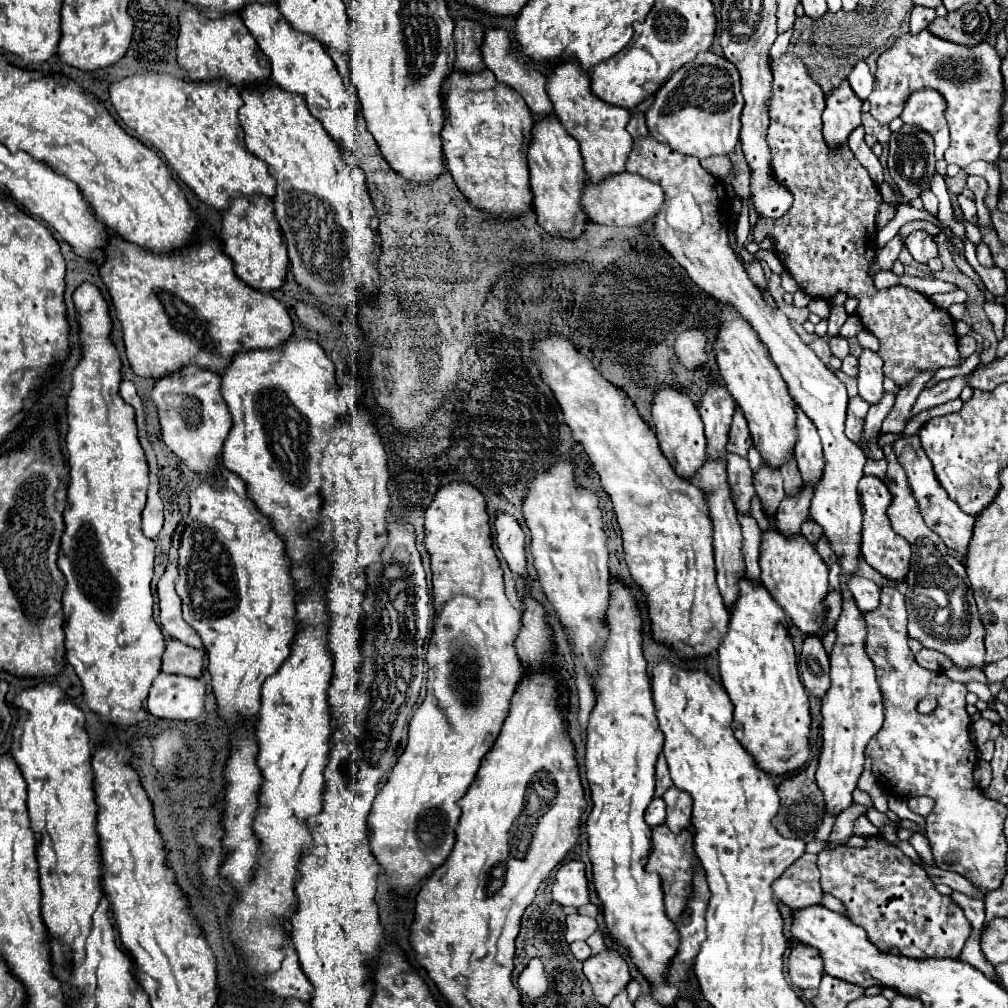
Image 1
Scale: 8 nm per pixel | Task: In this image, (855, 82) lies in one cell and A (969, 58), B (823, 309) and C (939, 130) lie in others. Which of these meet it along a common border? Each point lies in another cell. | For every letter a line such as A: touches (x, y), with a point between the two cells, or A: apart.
A: touches (873, 88)
B: apart
C: apart

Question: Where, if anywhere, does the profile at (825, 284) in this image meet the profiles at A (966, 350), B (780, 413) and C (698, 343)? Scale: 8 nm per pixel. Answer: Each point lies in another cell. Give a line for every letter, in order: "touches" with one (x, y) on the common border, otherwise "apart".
A: touches (958, 350)
B: apart
C: apart

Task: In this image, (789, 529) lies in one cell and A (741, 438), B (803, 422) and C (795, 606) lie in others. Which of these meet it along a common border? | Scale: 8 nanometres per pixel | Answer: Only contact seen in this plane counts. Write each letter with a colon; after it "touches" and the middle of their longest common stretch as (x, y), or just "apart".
A: apart
B: touches (809, 486)
C: touches (780, 531)

